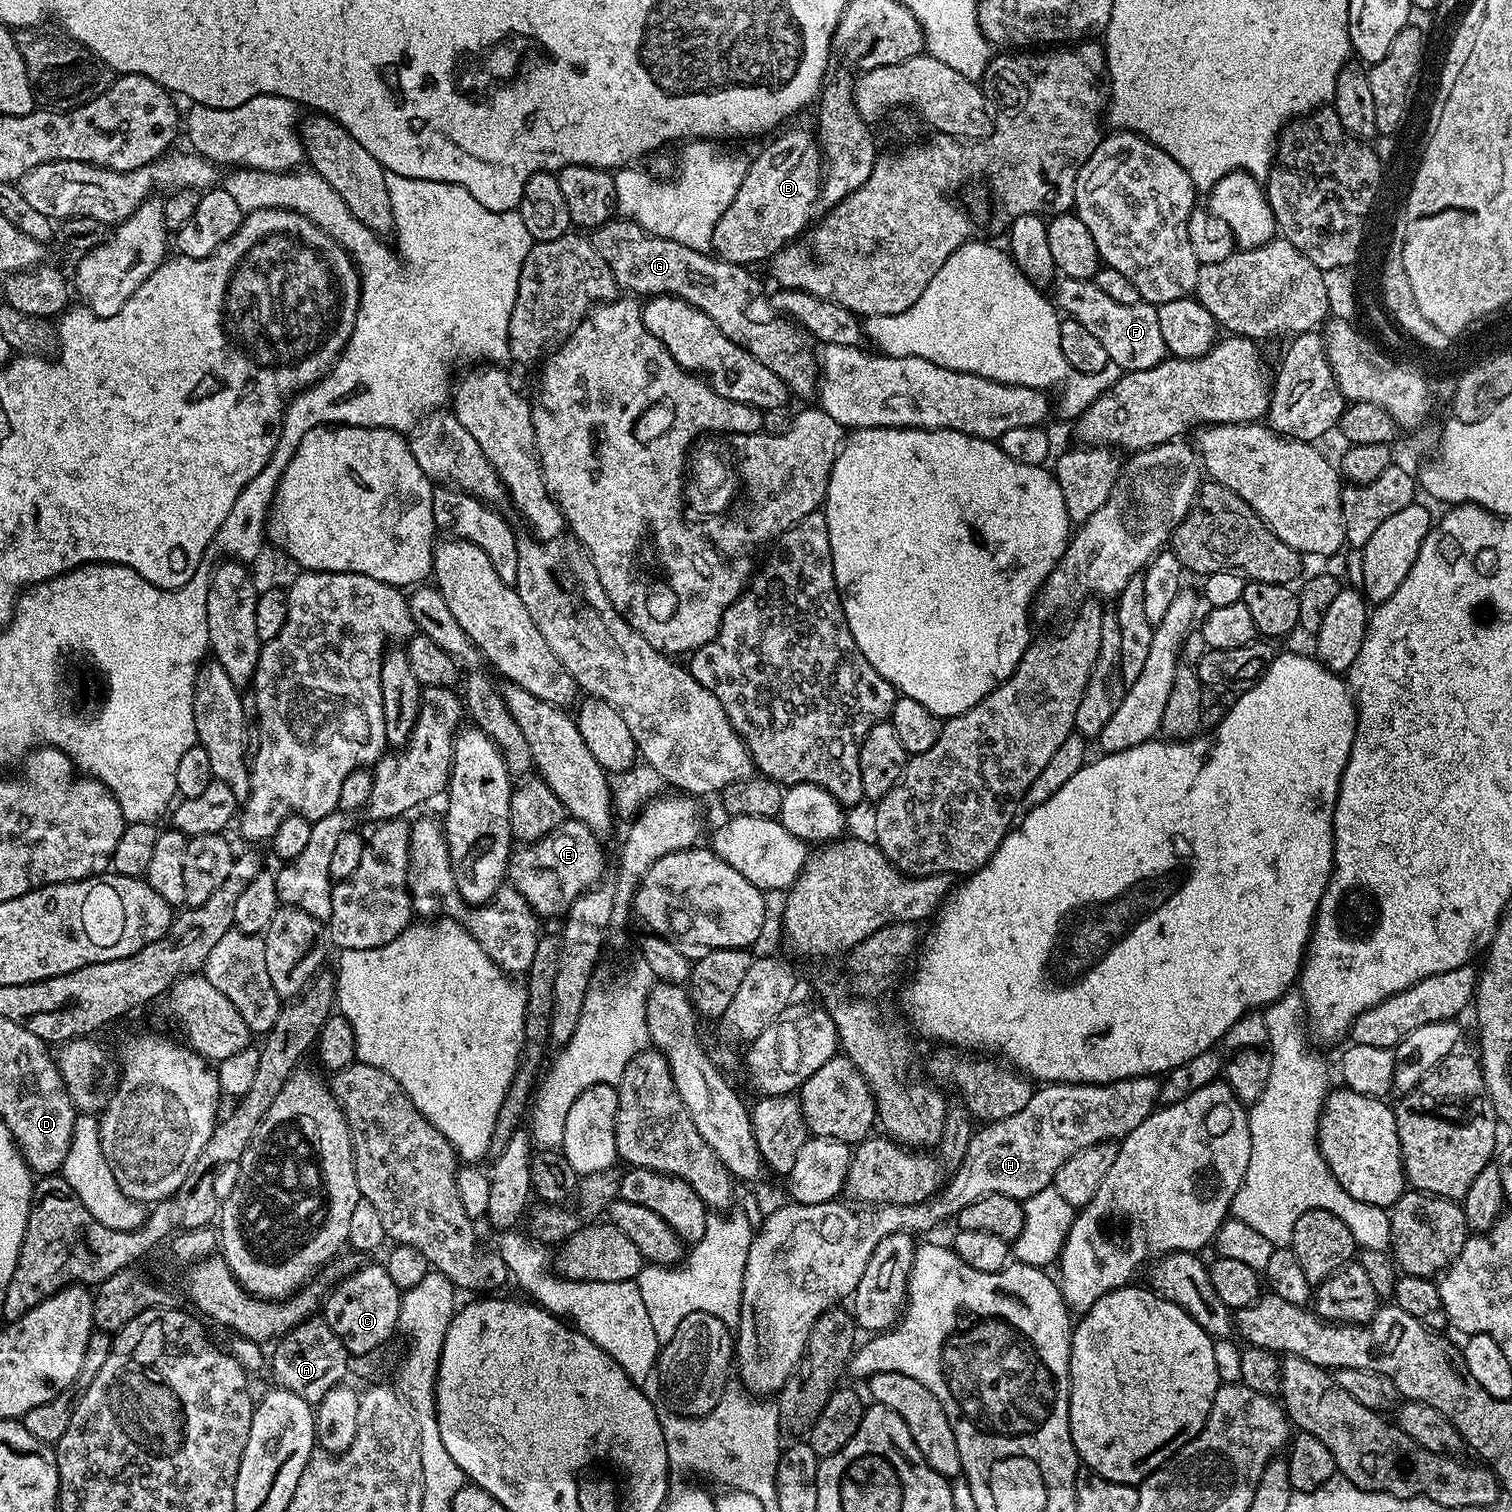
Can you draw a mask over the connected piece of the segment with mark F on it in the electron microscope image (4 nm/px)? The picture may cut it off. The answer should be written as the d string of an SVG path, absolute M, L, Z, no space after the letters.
M1060 278L1055 281L1056 296L1054 303L1065 317L1082 322L1106 350L1109 361L1117 363L1124 372L1150 370L1166 358L1166 349L1162 342L1162 330L1158 326L1157 305L1143 302L1134 306L1122 306L1114 298L1098 290L1095 279L1070 280Z

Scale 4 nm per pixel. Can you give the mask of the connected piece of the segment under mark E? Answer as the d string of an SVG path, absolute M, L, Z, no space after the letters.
M565 818L550 834L517 847L510 861L510 880L526 898L537 917L563 917L568 907L590 888L601 883L604 848L601 837L582 822Z

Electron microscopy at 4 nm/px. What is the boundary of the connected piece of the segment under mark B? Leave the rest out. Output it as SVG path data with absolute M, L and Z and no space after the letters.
M798 128L794 132L781 131L777 140L772 140L756 157L751 157L746 178L742 178L742 186L738 186L738 194L734 194L734 202L726 206L726 214L718 218L718 226L714 226L711 251L721 260L731 264L751 266L759 260L771 261L776 253L787 248L797 239L796 236L804 227L809 227L808 219L812 211L818 208L820 198L820 182L822 179L822 157L817 141L808 132Z

